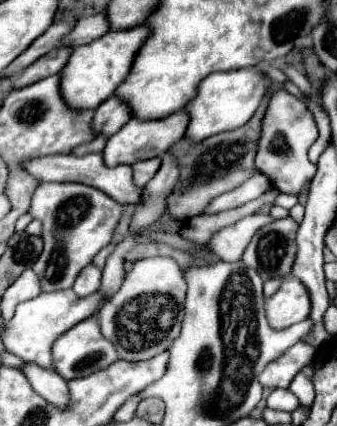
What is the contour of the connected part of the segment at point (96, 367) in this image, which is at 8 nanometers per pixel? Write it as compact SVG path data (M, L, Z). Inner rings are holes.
M87 318L87 320L79 322L79 324L75 324L73 328L69 328L67 332L63 332L53 342L51 352L53 352L53 370L65 380L89 376L93 372L99 372L99 370L107 368L111 362L117 360L117 352L115 352L113 344L101 334L97 318Z

